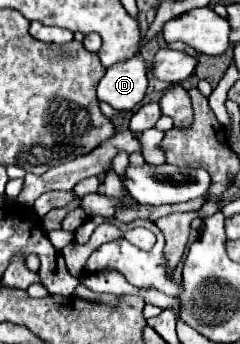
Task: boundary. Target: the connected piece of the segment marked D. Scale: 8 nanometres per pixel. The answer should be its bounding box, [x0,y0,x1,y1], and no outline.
[97,55,147,111]

